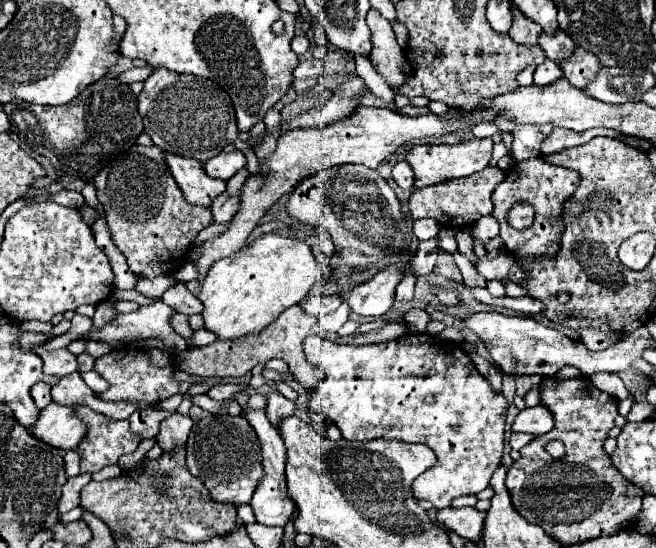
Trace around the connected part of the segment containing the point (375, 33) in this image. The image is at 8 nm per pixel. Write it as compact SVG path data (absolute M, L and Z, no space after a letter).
M371 8L366 15L366 23L371 30L371 64L379 74L385 76L389 86L399 86L405 76L401 74L403 64L403 50L395 42L395 34L391 30L389 20L385 20L375 8Z

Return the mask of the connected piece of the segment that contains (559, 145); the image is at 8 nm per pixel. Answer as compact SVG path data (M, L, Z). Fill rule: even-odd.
M553 128L551 136L545 138L545 142L541 144L541 154L551 154L551 152L571 148L571 146L583 146L595 136L611 136L611 138L619 140L619 142L623 142L623 134L615 132L615 130L609 130L609 128L591 128L591 130L585 130L585 132Z

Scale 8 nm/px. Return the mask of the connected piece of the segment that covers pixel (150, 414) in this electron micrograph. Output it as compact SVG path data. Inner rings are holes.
M153 408L137 410L129 416L129 430L141 438L155 438L161 420L167 418L169 414L171 412L161 412L161 410L153 410Z

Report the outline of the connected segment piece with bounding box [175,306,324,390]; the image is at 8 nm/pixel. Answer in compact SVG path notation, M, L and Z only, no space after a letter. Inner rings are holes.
M291 306L275 322L265 326L259 334L247 334L237 340L215 340L209 346L185 350L175 356L175 362L177 362L177 370L183 370L187 374L239 378L259 362L267 362L271 358L281 358L289 364L293 378L307 390L313 390L313 386L317 386L317 382L324 376L324 372L312 366L305 360L305 354L303 354L303 340L313 334L319 334L319 318L303 312L301 306Z

